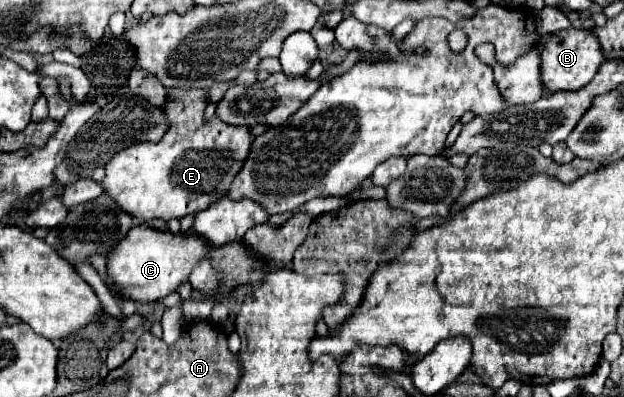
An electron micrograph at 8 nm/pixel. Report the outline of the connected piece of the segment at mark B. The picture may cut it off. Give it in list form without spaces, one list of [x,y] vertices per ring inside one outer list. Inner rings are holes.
[[[567,28],[555,32],[541,50],[541,82],[545,82],[545,92],[559,90],[579,90],[589,82],[603,62],[601,46],[589,30]]]

